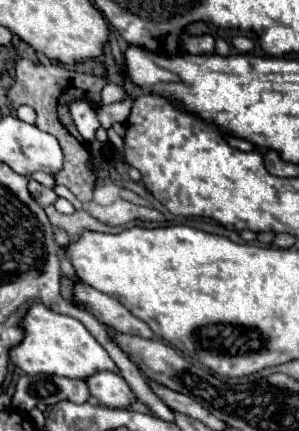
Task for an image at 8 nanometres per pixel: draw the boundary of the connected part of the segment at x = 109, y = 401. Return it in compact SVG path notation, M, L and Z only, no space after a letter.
M98 371L86 379L90 395L96 397L102 405L118 409L134 401L134 393L128 383L114 371Z

